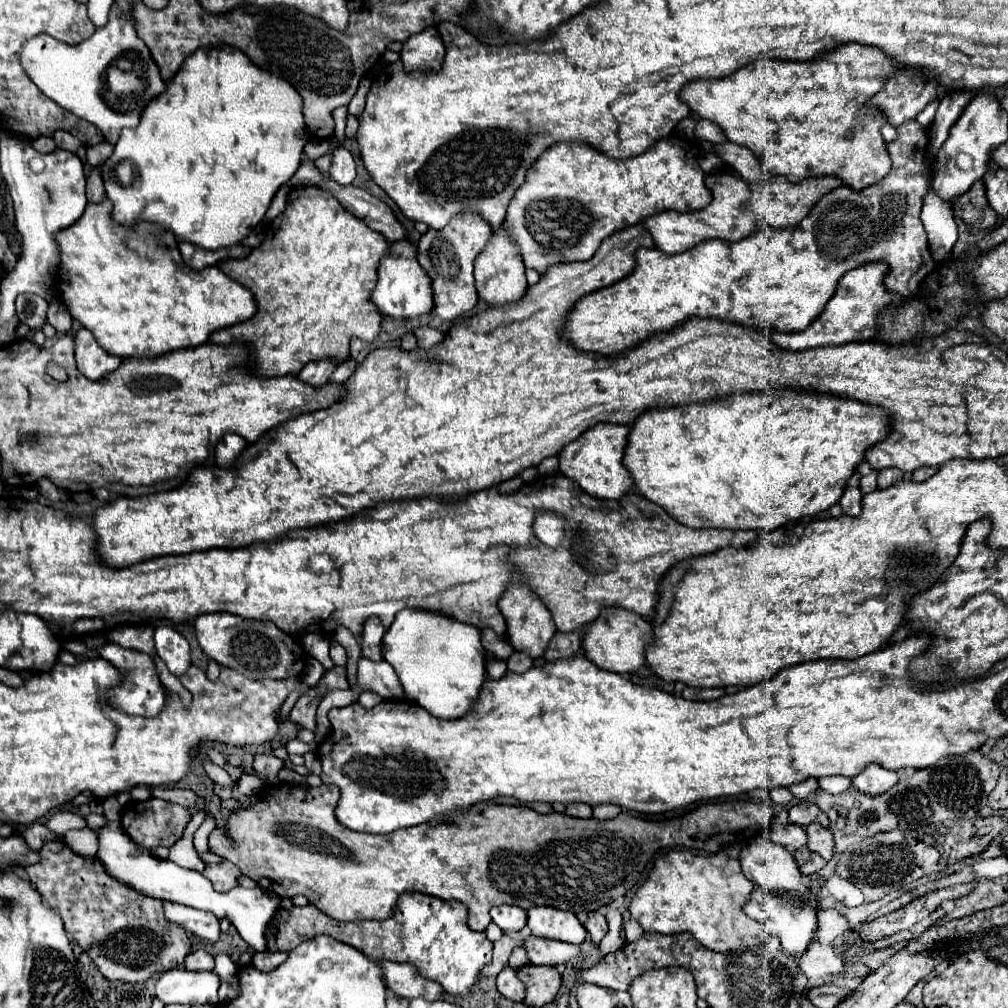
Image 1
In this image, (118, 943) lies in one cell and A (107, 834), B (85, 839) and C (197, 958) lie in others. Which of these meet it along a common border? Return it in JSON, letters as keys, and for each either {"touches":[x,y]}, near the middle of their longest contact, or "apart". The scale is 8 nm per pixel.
{"A":{"touches":[125,882]},"B":{"touches":[75,851]},"C":{"touches":[185,957]}}

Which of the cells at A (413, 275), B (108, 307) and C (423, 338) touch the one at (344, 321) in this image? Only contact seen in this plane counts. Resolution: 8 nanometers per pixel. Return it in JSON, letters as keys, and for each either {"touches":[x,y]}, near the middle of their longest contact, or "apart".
{"A":{"touches":[376,283]},"B":{"touches":[247,290]},"C":"apart"}

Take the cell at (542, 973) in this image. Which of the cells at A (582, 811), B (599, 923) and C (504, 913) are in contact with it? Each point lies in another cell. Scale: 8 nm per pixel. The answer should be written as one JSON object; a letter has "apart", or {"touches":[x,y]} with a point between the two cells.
{"A":"apart","B":"apart","C":"apart"}

